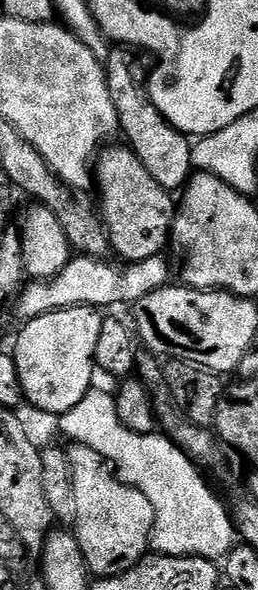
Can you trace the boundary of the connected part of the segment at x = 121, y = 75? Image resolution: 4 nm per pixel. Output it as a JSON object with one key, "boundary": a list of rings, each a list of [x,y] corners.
{"boundary":[[[116,48],[108,53],[105,62],[109,99],[113,99],[113,107],[117,111],[119,133],[124,137],[122,140],[135,152],[137,159],[145,163],[145,171],[149,171],[149,175],[153,175],[153,179],[157,179],[163,189],[182,190],[193,176],[192,138],[170,125],[165,115],[161,115],[161,111],[153,103],[148,86],[139,82],[139,77],[135,74],[135,61],[127,53],[130,52],[126,48]]]}

